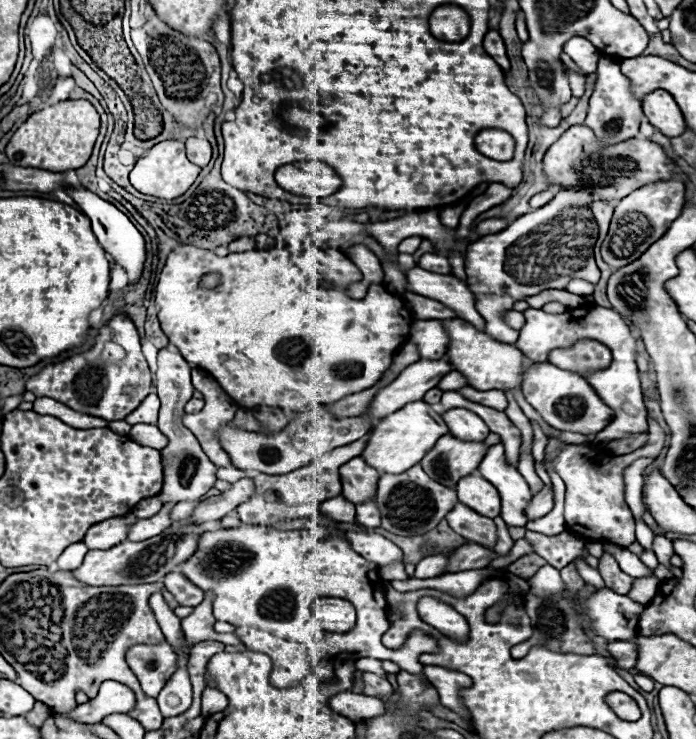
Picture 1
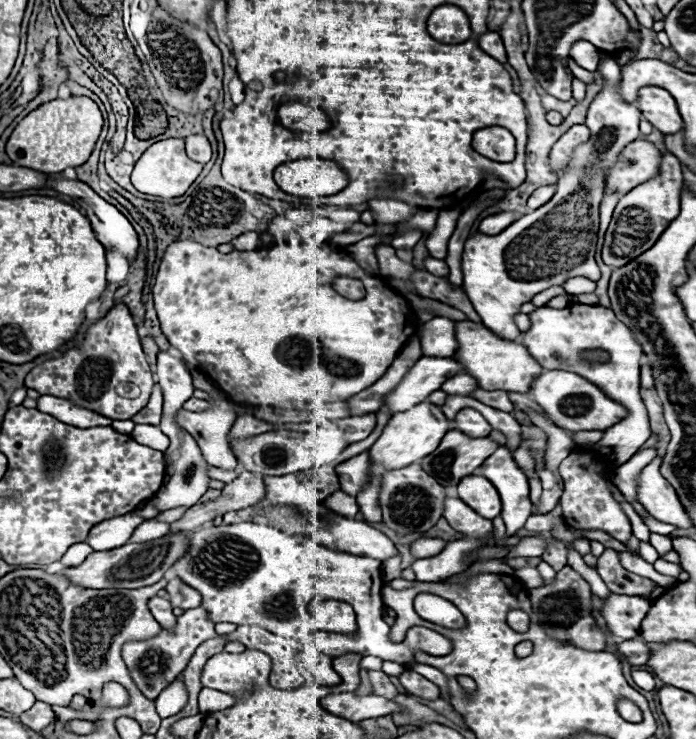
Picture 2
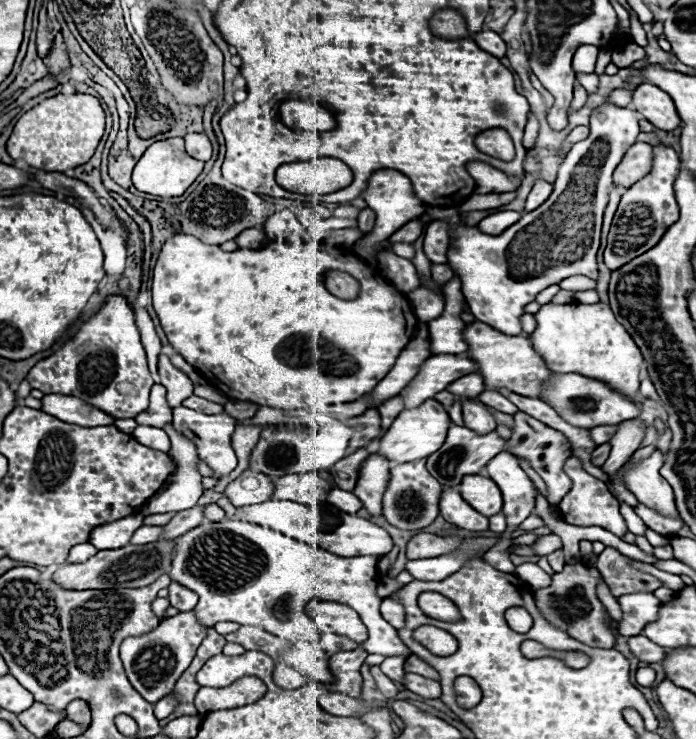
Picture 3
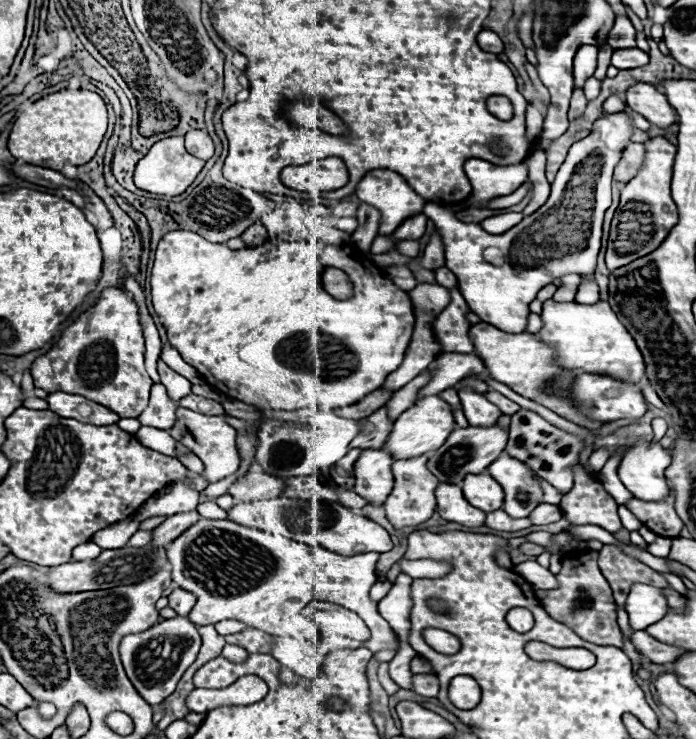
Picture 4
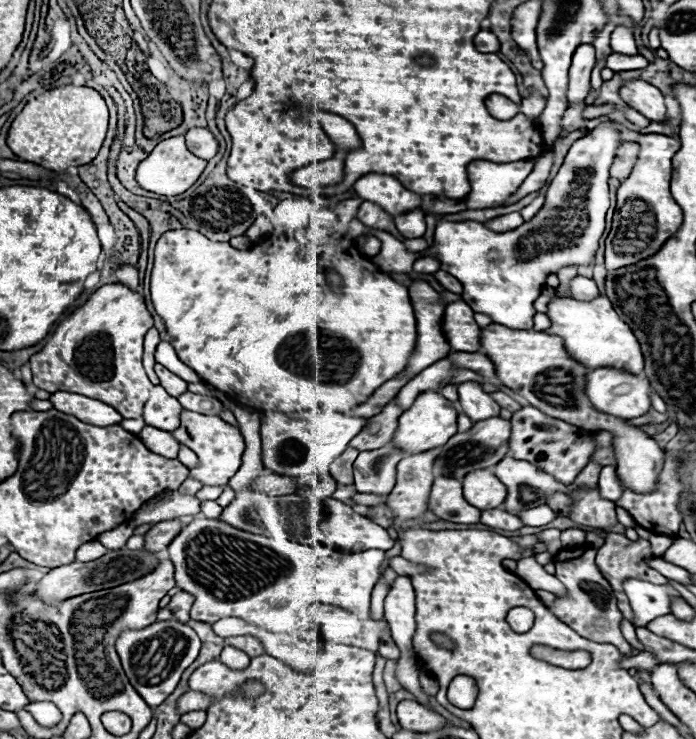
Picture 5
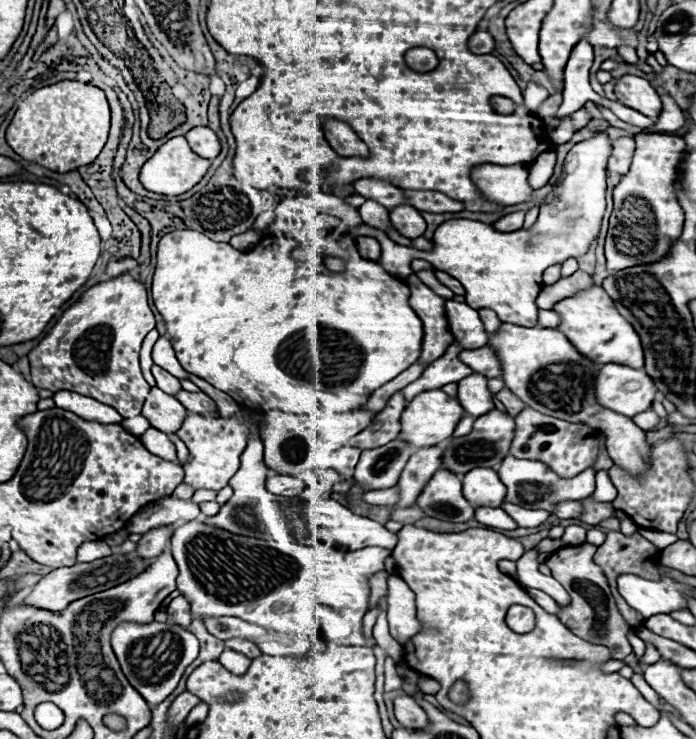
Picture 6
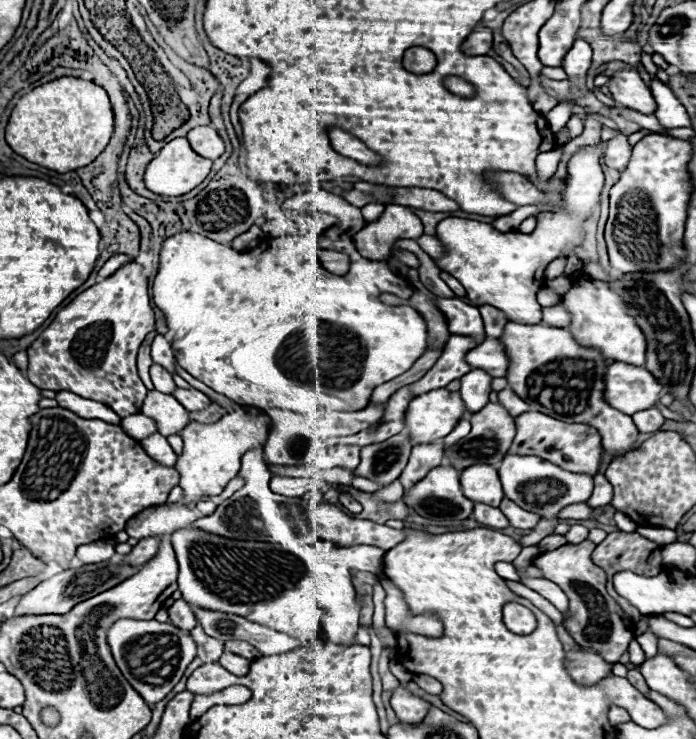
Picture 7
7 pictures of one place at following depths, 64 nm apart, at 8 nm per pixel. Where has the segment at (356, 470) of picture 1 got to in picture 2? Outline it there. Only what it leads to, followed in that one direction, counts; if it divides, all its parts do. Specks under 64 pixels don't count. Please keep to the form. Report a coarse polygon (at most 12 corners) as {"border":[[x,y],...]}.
{"border":[[368,452],[338,464],[342,490],[358,496],[372,480]]}

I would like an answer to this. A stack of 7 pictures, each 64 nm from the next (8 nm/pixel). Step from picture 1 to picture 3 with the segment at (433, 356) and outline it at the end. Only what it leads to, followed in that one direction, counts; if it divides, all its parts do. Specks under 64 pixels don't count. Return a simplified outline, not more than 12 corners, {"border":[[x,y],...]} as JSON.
{"border":[[460,278],[444,284],[446,308],[428,322],[430,352],[462,354]]}

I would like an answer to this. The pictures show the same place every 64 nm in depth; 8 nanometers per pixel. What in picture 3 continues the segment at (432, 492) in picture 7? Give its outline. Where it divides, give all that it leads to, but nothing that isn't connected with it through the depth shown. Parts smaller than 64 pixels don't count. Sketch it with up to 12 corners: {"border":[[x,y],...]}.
{"border":[[444,490],[440,514],[470,532],[490,528],[456,490]]}

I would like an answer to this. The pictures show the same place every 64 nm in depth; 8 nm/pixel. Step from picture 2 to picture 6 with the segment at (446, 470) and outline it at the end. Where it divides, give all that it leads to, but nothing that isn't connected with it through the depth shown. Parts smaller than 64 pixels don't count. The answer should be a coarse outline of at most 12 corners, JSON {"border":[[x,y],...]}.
{"border":[[492,410],[452,438],[438,470],[466,474],[508,456],[514,418]]}

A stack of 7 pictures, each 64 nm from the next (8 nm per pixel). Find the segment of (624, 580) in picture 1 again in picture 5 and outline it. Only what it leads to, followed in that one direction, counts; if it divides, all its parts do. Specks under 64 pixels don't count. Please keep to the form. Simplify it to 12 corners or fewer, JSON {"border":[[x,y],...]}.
{"border":[[608,534],[596,564],[632,622],[624,580],[668,582],[646,564],[650,542]]}

